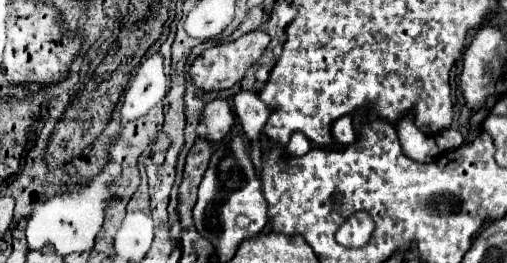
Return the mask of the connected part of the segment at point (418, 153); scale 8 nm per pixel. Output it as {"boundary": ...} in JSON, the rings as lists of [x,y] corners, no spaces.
{"boundary":[[[406,114],[402,122],[398,122],[396,126],[398,130],[398,136],[400,136],[400,142],[402,142],[402,148],[404,148],[404,154],[416,162],[434,162],[440,154],[440,148],[436,146],[434,138],[432,136],[426,136],[422,134],[412,118]]]}

